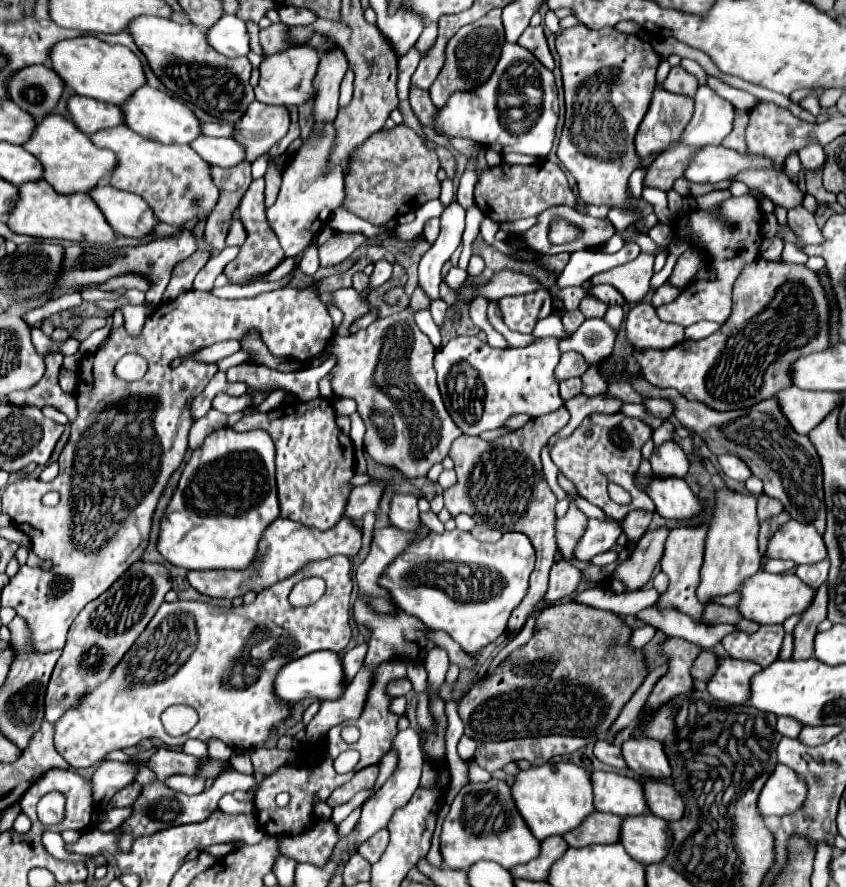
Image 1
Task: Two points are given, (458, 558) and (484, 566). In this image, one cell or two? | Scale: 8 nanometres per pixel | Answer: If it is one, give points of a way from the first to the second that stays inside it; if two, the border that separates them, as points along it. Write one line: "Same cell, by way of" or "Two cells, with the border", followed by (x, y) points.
Same cell, by way of (482, 562)

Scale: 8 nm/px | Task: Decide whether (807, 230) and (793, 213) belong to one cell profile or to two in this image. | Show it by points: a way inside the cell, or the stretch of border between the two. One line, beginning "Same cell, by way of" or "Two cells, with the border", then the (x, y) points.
Same cell, by way of (803, 220)

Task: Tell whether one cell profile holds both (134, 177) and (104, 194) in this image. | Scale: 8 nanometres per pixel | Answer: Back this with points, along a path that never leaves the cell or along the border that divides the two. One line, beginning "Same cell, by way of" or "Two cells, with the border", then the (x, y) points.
Two cells, with the border (106, 182), (110, 183), (114, 188), (118, 188), (118, 190), (132, 192), (132, 194), (137, 194), (140, 198), (143, 198), (159, 221)

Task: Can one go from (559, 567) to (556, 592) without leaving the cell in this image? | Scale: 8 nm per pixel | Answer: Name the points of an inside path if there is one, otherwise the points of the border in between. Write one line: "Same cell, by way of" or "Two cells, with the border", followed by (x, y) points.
Same cell, by way of (559, 593)

